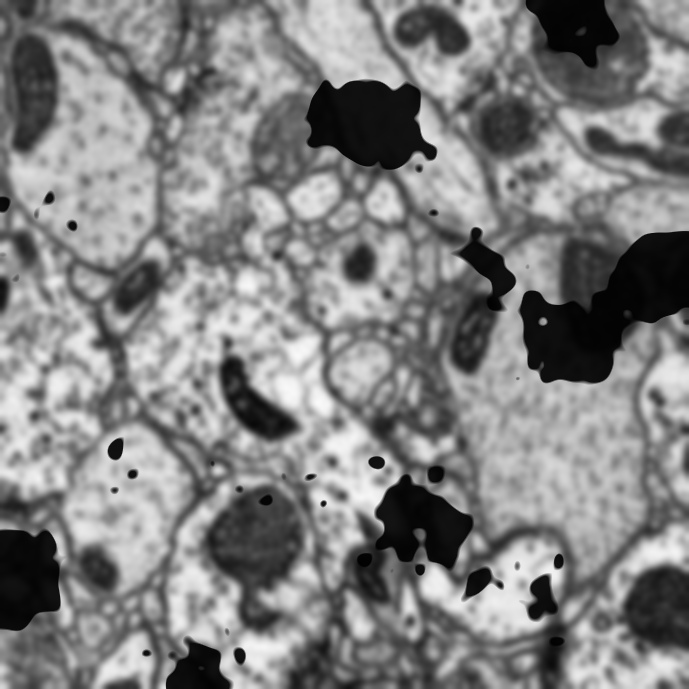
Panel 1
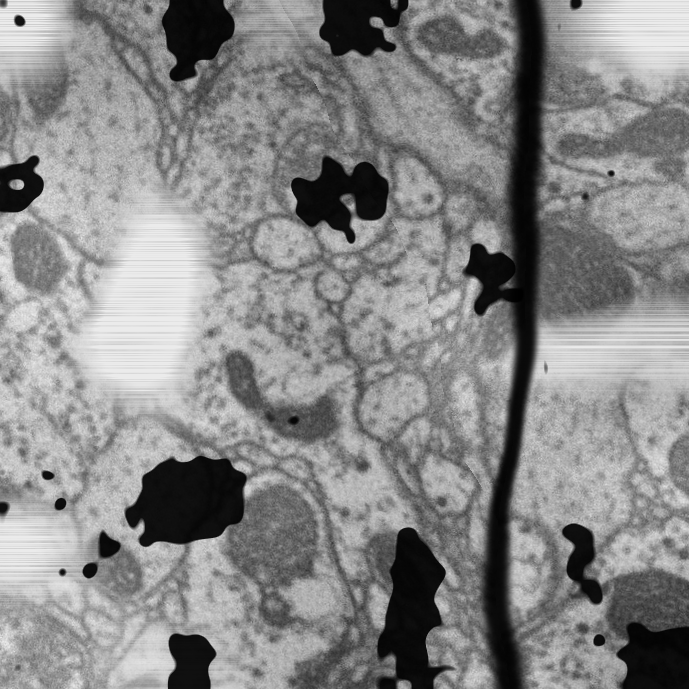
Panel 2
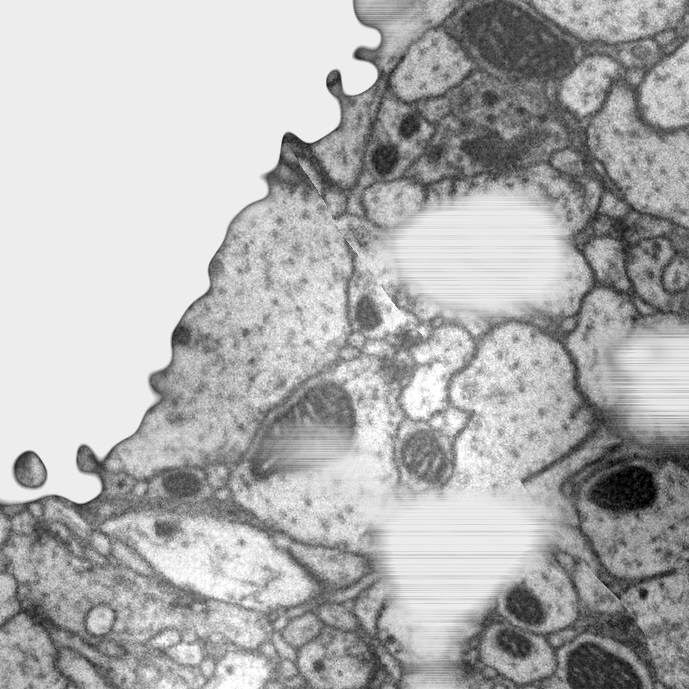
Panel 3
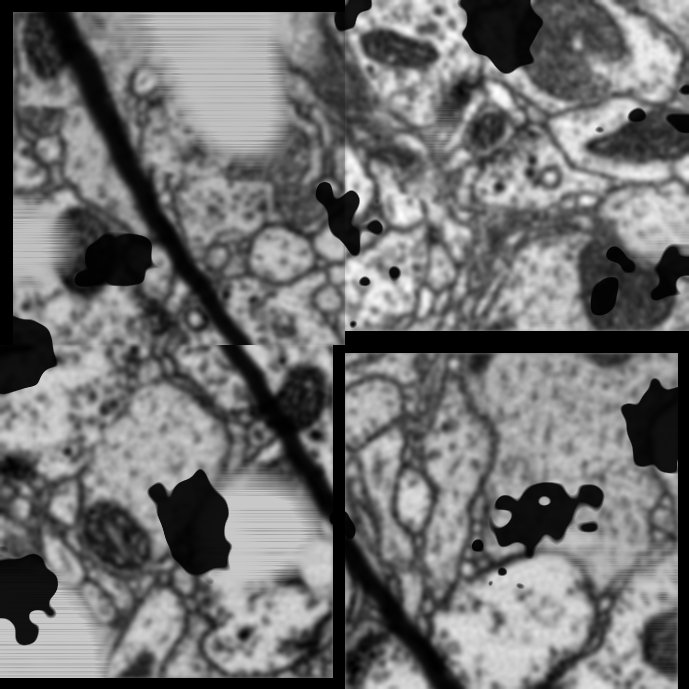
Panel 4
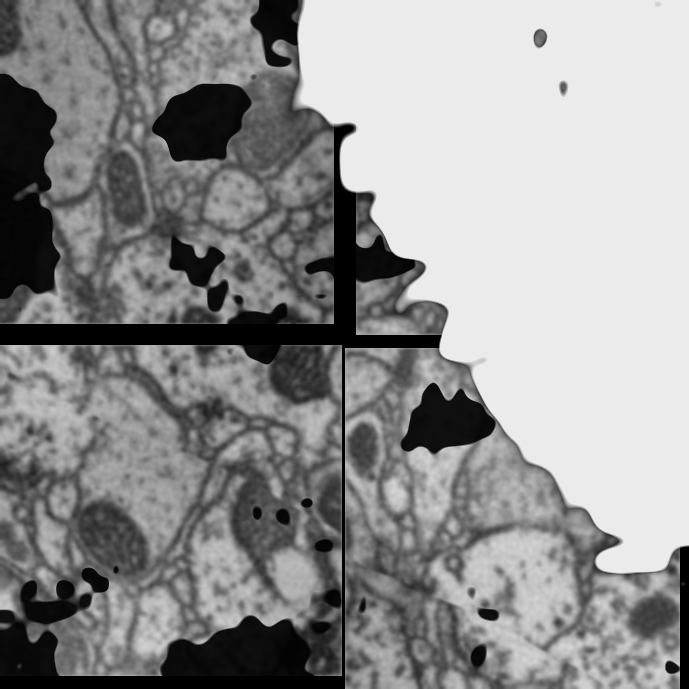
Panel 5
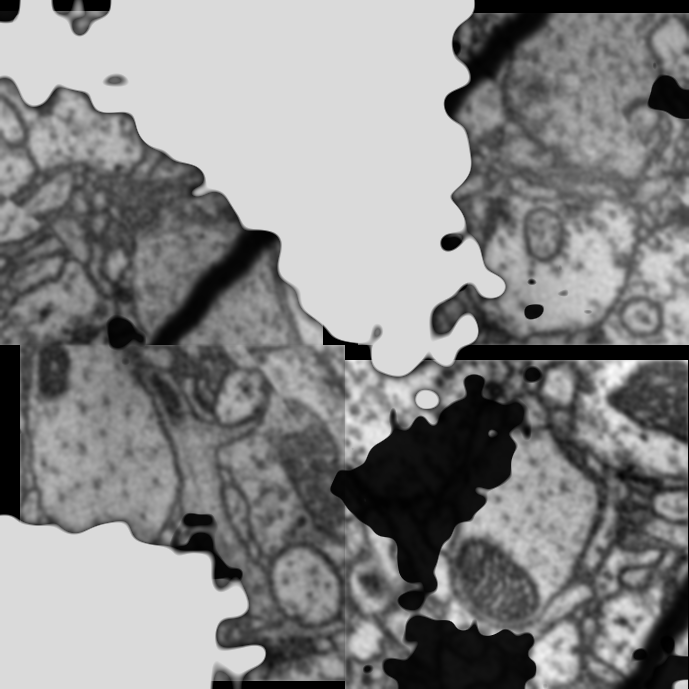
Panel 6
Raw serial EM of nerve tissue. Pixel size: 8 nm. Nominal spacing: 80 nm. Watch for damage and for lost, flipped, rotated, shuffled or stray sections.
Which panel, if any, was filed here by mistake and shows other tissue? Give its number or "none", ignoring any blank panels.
3

